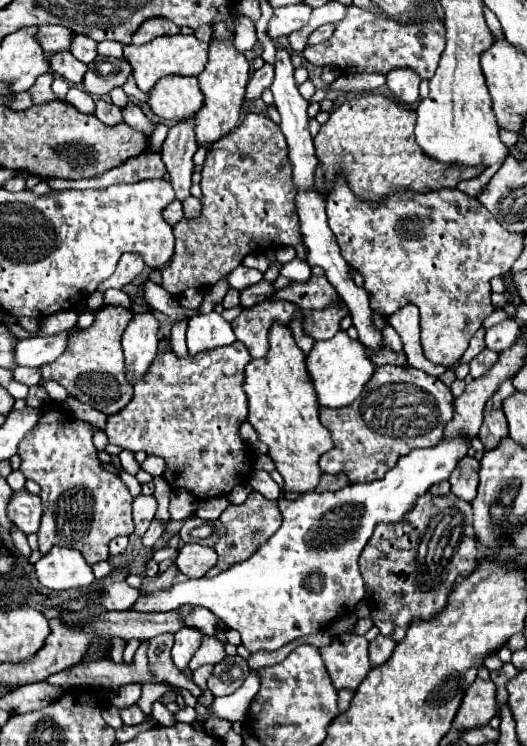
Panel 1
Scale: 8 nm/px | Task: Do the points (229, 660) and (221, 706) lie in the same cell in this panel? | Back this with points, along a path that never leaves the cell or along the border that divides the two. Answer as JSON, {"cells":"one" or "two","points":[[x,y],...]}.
{"cells":"two","points":[[215,696],[221,697],[231,695],[232,693],[234,693],[234,691],[237,691],[244,684],[244,679],[247,679],[249,676],[253,674]]}

